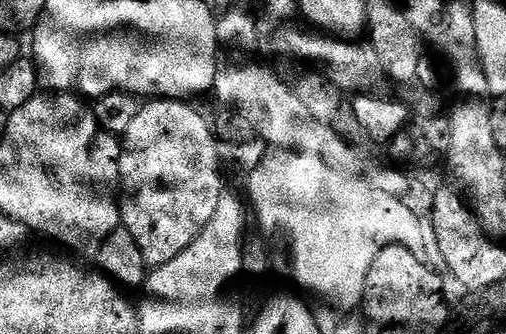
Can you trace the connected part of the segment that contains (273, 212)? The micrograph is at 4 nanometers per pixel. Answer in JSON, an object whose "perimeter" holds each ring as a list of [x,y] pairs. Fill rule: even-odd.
{"perimeter":[[[271,150],[263,157],[263,161],[256,167],[250,169],[247,175],[247,196],[251,199],[251,204],[255,207],[255,216],[259,219],[259,224],[264,228],[262,231],[275,232],[280,228],[285,235],[291,239],[291,268],[295,271],[295,280],[307,292],[316,292],[325,303],[331,308],[336,308],[341,314],[351,314],[351,312],[360,307],[365,294],[365,278],[369,274],[370,268],[373,266],[373,261],[377,258],[377,254],[381,254],[381,250],[385,250],[391,244],[400,244],[405,246],[405,250],[412,252],[417,258],[427,260],[427,244],[429,248],[429,228],[423,225],[423,220],[410,208],[406,203],[406,199],[394,196],[393,194],[385,194],[385,190],[381,190],[370,179],[362,180],[359,176],[351,176],[350,171],[342,168],[335,168],[329,162],[325,162],[320,156],[314,156],[308,152],[296,152],[294,150]]]}

